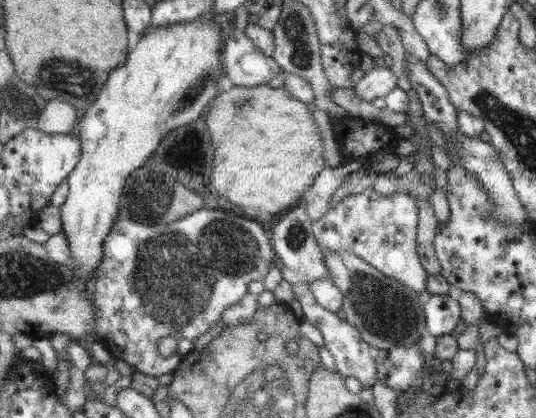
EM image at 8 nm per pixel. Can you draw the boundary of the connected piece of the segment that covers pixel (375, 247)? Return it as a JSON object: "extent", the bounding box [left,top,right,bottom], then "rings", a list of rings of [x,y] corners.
{"extent":[312,189,428,298],"rings":[[[368,189],[342,198],[336,208],[314,222],[312,235],[323,254],[352,251],[384,276],[401,282],[425,298],[428,274],[418,254],[417,222],[418,205],[414,198],[397,192],[384,196]]]}

